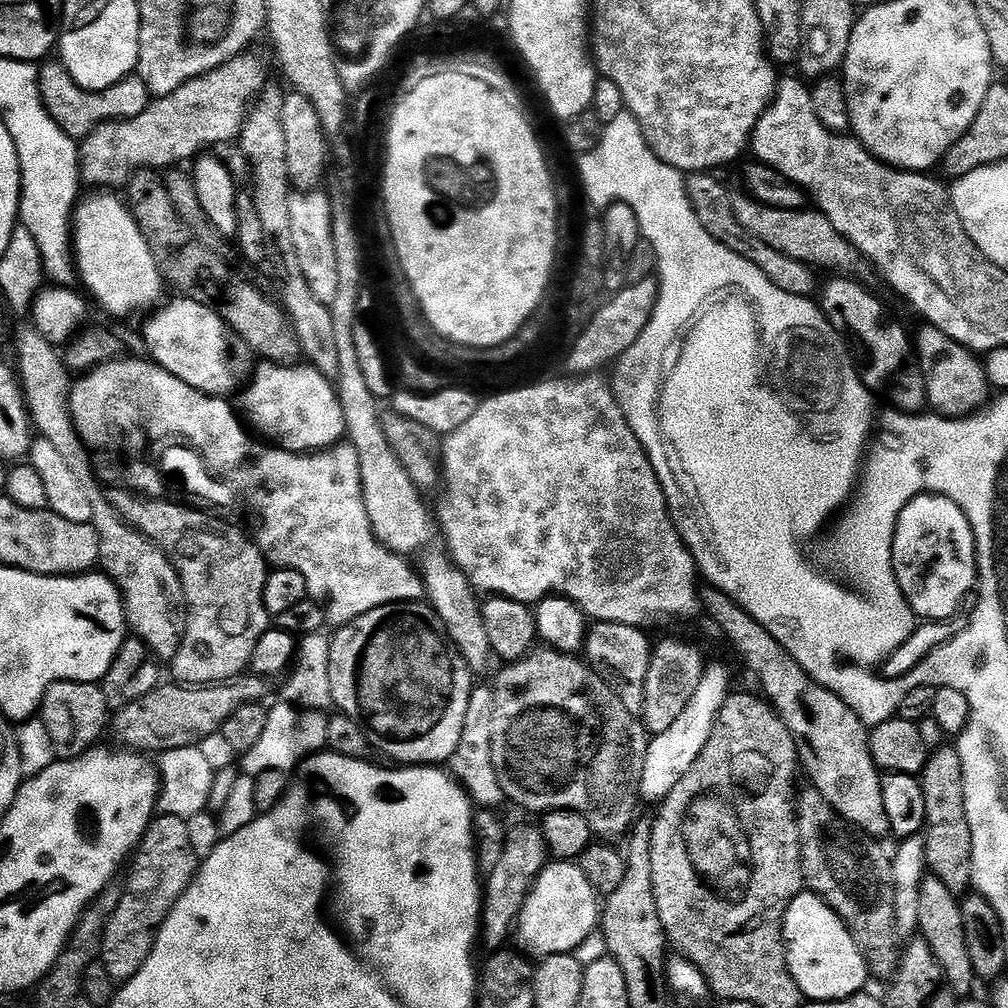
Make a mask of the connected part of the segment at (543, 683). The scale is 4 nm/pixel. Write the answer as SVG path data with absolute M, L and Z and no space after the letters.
M547 646L537 647L535 650L523 656L521 660L513 660L500 672L500 677L496 680L494 687L494 699L498 709L496 717L496 754L498 757L498 767L502 773L503 779L507 781L506 796L509 801L513 800L516 804L521 804L524 808L529 808L532 812L547 814L555 812L556 809L566 811L581 812L589 820L593 833L600 838L612 838L608 836L620 836L631 833L634 825L637 823L636 811L642 807L640 799L640 783L642 782L642 766L646 766L646 750L650 733L644 727L643 719L639 715L626 710L622 704L622 699L611 689L592 668L579 655L560 652L556 648Z

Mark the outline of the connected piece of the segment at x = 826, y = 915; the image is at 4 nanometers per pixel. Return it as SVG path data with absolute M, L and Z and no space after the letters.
M801 891L784 915L784 945L788 972L808 1001L847 1001L861 993L870 969L865 956L843 920L819 895Z

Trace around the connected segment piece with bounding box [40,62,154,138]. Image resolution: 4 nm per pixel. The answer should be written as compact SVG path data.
M45 63L40 68L40 92L44 95L44 104L52 120L73 138L89 136L100 124L111 120L132 120L146 111L154 99L148 83L139 75L130 75L101 92L88 92L72 77L63 63L55 63Z

